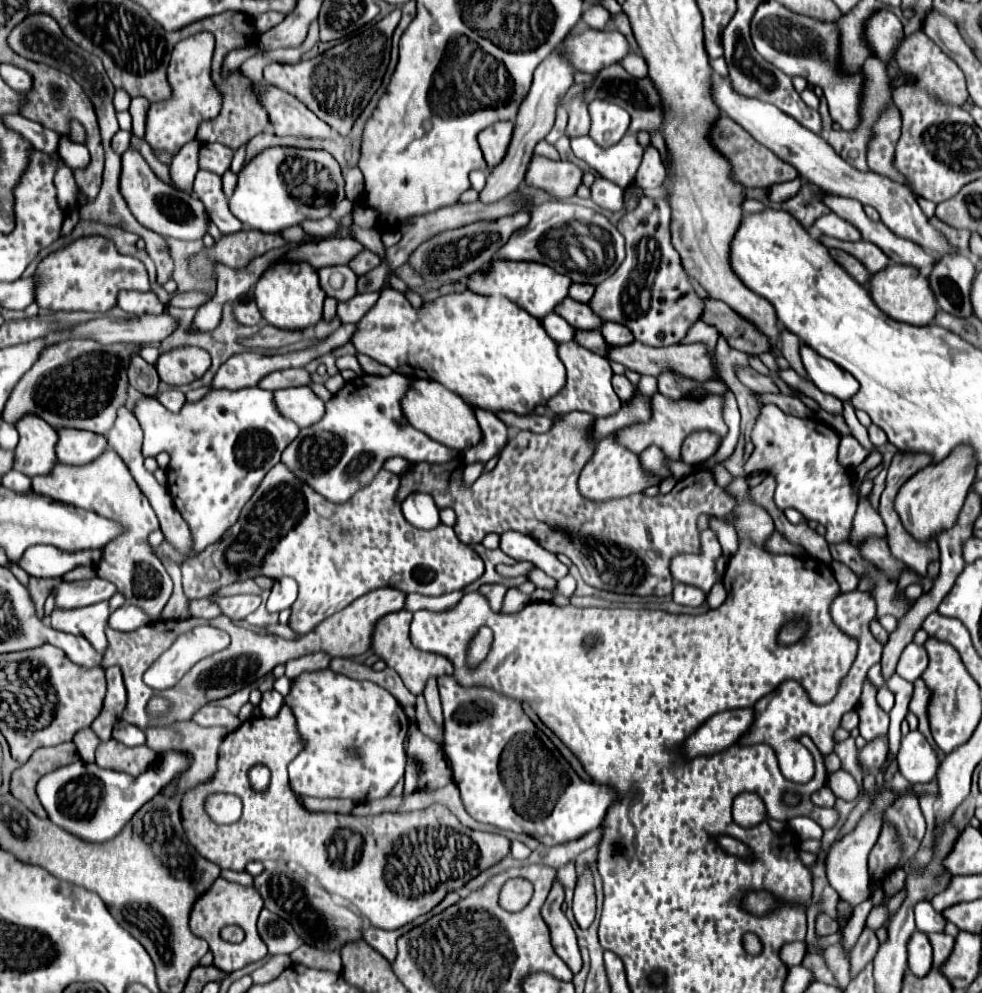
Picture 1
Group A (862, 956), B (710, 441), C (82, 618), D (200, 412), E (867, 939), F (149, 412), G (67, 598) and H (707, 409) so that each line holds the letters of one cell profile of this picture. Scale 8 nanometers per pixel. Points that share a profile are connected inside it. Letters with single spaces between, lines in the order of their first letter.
A E
B
C
D F
G
H

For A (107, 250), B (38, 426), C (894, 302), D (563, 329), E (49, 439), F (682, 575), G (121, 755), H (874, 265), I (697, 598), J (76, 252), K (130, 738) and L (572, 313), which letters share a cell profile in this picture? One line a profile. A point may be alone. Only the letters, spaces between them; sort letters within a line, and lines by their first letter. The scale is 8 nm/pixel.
A J
B E
C
D
F
G
H
I
K
L

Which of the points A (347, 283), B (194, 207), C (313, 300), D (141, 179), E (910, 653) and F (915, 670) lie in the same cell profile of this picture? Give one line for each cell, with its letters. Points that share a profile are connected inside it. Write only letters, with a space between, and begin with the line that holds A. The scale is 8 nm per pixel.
A
B D
C
E F

